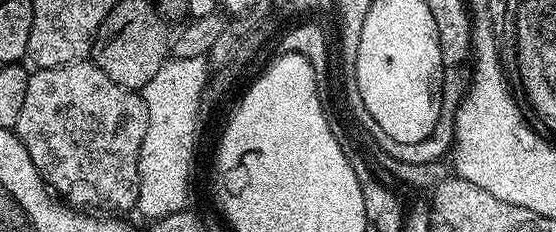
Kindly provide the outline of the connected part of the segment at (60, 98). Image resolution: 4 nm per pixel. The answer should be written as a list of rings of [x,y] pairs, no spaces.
[[[90,59],[77,61],[71,65],[52,67],[51,69],[35,68],[30,73],[30,78],[28,79],[28,91],[24,91],[24,107],[20,107],[20,115],[18,116],[18,124],[16,126],[19,139],[24,143],[32,163],[37,167],[39,175],[45,179],[47,186],[59,198],[69,202],[73,208],[79,211],[97,211],[102,215],[126,215],[129,209],[133,210],[137,206],[138,156],[140,155],[140,147],[144,143],[144,135],[147,131],[148,111],[146,110],[145,101],[142,100],[141,92],[125,89],[116,83],[112,83],[112,79],[108,79],[108,75],[104,75],[104,71],[100,71],[100,67],[95,65],[93,60]]]

